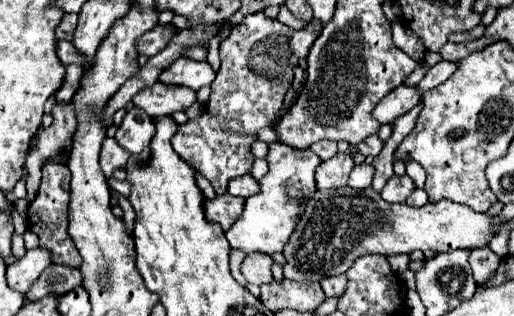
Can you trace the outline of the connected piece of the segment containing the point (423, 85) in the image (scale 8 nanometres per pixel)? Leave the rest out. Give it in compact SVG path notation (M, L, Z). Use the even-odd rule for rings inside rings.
M439 62L437 66L433 66L433 68L429 68L429 72L425 74L425 78L415 86L417 88L417 92L419 94L425 94L427 90L431 90L431 88L435 88L435 86L439 86L441 82L445 82L453 72L457 70L457 66L455 66L455 62Z

